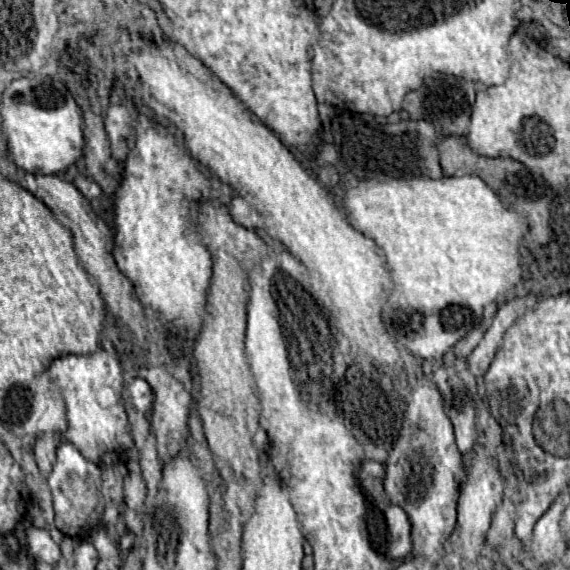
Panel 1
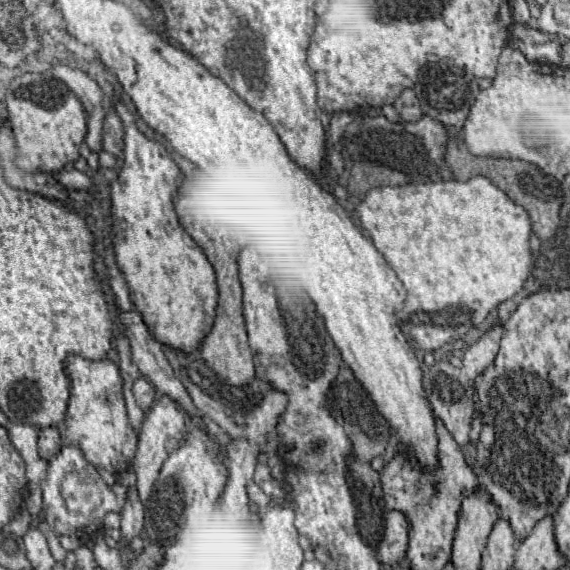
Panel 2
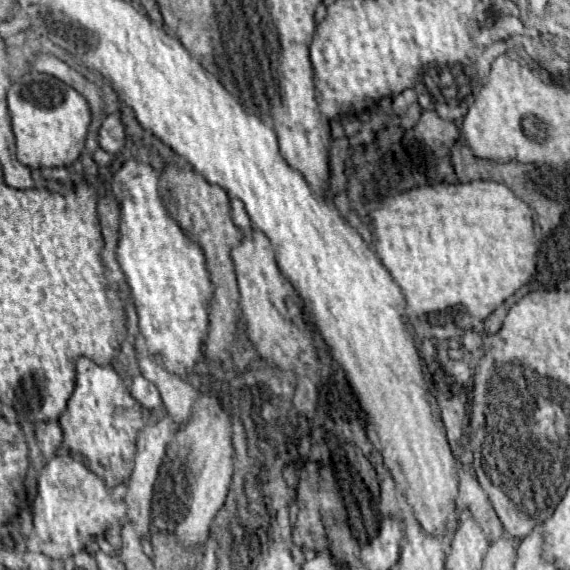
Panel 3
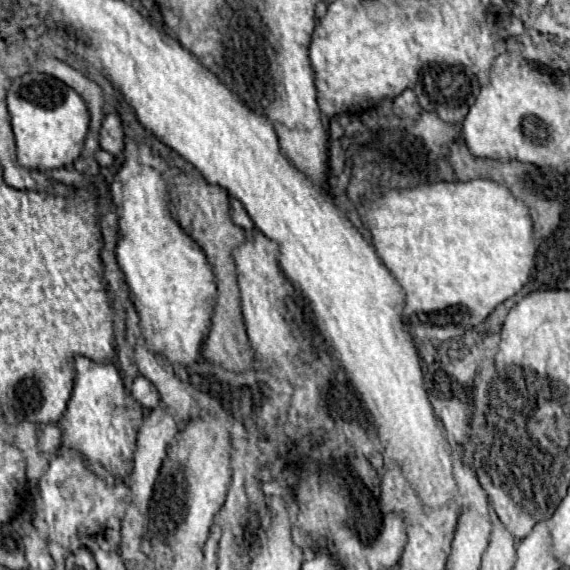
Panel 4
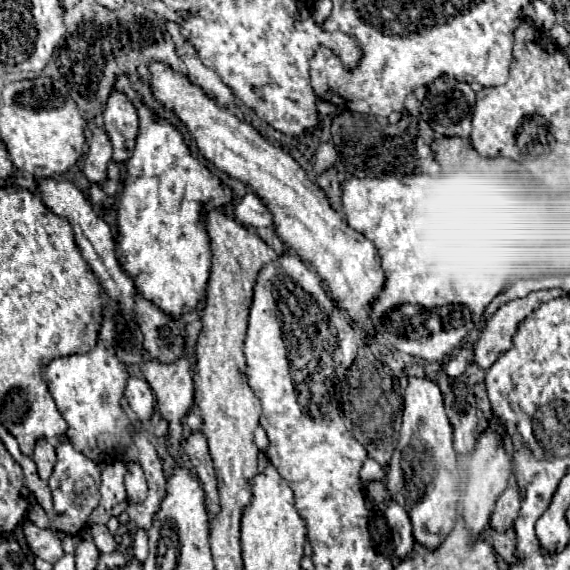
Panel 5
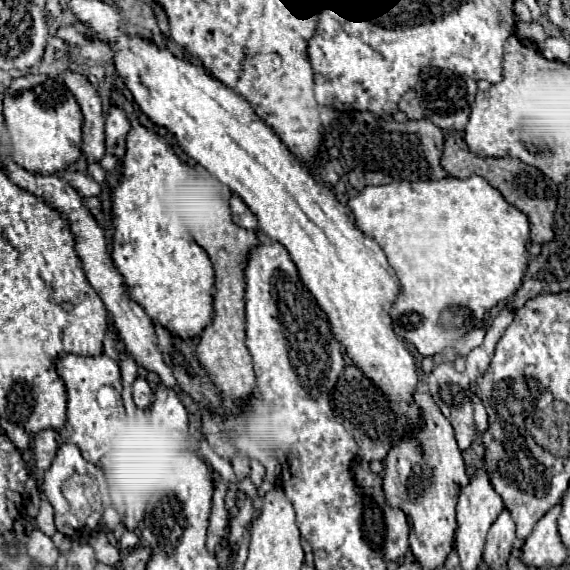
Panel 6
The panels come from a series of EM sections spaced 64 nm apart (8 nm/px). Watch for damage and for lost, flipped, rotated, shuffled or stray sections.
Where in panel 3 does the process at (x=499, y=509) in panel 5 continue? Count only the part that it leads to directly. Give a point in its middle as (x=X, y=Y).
(x=498, y=568)

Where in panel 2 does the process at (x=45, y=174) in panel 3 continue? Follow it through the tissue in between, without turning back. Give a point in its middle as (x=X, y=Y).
(x=74, y=180)

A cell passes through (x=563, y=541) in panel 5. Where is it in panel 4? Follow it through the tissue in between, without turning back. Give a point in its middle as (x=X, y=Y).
(x=535, y=568)

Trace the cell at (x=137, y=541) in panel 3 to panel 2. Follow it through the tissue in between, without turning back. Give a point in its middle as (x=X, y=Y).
(x=132, y=517)

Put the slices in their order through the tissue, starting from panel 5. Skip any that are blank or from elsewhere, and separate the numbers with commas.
5, 1, 6, 2, 4, 3

